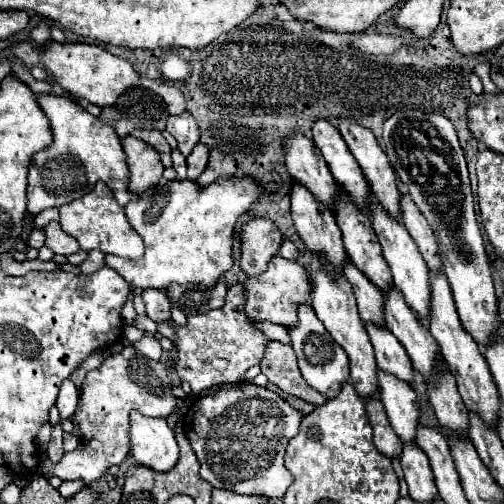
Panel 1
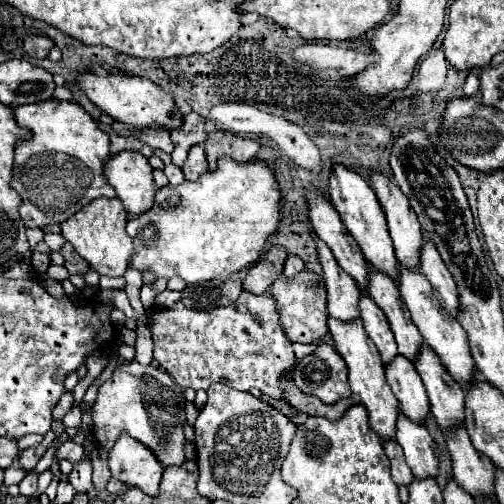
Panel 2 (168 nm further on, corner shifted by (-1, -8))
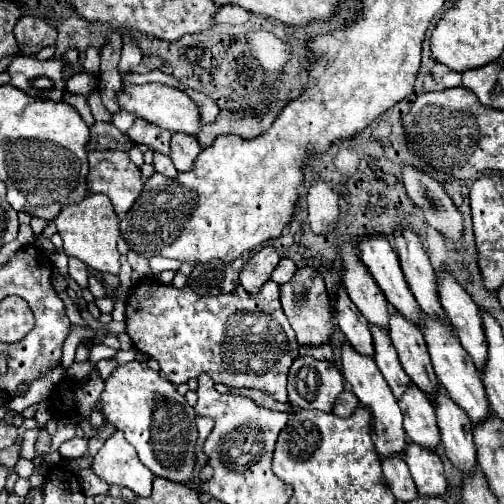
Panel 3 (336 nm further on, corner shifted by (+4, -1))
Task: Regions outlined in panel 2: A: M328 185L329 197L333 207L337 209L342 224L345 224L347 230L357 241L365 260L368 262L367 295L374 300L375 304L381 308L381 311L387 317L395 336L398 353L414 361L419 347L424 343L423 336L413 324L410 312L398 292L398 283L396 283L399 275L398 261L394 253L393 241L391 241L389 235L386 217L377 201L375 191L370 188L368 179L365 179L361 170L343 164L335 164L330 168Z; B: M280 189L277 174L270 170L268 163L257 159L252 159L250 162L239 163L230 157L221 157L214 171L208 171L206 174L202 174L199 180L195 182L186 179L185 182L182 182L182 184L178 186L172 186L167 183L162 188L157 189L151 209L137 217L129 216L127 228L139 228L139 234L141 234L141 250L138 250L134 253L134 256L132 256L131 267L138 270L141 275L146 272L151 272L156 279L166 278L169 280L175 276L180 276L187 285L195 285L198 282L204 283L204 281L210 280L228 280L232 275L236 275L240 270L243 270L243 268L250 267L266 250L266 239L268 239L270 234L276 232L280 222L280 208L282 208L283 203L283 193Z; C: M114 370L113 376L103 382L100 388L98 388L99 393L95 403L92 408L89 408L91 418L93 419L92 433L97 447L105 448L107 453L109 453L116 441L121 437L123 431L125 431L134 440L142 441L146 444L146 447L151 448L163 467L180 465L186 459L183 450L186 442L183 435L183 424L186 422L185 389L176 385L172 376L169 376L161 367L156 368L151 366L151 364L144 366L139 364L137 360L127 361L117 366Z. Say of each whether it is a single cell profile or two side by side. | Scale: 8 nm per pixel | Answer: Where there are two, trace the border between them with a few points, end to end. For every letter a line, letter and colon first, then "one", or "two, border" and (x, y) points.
A: two, border (368, 264), (374, 265), (395, 279)
B: one
C: one

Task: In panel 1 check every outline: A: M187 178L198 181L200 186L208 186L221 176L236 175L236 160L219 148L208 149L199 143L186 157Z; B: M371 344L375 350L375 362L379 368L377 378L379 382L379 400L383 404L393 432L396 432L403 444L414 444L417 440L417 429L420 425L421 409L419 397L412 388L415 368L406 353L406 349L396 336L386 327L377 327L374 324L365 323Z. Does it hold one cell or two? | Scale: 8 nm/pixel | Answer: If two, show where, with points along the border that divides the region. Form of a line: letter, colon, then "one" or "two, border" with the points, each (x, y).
A: two, border (210, 149), (207, 163), (197, 180)
B: two, border (379, 371), (392, 373), (411, 387)

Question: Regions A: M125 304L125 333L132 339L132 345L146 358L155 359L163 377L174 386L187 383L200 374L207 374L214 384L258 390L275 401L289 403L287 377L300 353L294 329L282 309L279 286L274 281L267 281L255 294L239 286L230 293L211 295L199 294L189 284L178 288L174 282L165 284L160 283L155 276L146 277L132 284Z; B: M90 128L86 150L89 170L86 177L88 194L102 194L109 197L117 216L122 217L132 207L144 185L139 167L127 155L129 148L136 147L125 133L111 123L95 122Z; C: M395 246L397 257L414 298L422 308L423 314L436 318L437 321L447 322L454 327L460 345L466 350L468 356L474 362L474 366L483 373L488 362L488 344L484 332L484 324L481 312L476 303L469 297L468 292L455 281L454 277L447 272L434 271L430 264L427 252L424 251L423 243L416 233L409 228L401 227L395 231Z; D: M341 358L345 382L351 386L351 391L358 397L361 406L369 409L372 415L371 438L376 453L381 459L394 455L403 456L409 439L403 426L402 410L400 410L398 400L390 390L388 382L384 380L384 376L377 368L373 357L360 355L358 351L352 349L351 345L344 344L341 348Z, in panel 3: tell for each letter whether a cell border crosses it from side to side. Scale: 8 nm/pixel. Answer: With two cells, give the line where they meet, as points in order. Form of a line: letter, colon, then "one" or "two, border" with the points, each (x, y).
A: one
B: two, border (126, 151), (97, 149), (88, 152)
C: two, border (437, 272), (436, 286), (438, 298), (448, 322)
D: one

